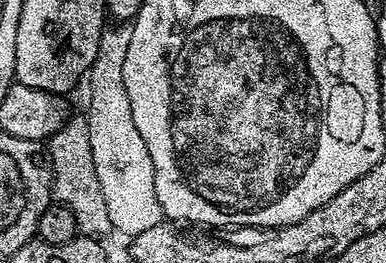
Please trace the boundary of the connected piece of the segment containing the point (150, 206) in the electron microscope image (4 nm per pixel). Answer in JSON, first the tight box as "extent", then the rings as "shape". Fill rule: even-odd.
{"extent":[86,27,164,235],"shape":[[[107,27],[102,30],[100,47],[88,74],[90,113],[88,112],[86,122],[88,131],[91,132],[96,176],[104,193],[112,230],[133,235],[163,224],[164,218],[160,199],[156,199],[152,155],[148,155],[148,147],[144,139],[140,139],[140,131],[136,131],[132,106],[128,103],[128,91],[124,91],[124,59],[128,52],[128,43],[132,43],[132,31],[129,27],[114,28],[118,29]]]}

